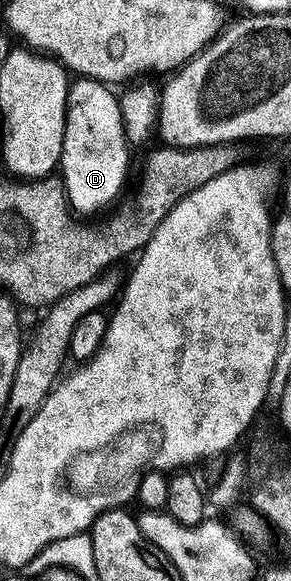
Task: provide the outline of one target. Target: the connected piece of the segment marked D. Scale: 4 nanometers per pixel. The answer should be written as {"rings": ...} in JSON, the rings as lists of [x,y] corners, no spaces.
{"rings":[[[78,80],[70,87],[70,94],[66,104],[66,131],[64,132],[64,146],[60,165],[60,177],[66,187],[66,198],[75,215],[98,214],[106,210],[122,194],[126,186],[126,177],[130,174],[130,153],[126,137],[126,125],[122,119],[122,104],[111,87],[89,80]]]}

